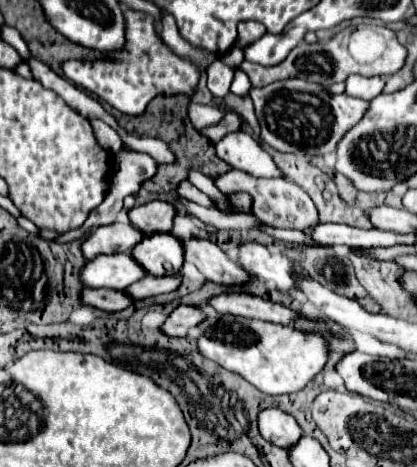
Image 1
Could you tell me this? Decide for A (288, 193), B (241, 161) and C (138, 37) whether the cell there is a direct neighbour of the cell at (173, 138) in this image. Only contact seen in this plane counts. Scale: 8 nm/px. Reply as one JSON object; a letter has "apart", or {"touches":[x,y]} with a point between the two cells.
{"A":{"touches":[222,174]},"B":{"touches":[220,157]},"C":{"touches":[147,105]}}

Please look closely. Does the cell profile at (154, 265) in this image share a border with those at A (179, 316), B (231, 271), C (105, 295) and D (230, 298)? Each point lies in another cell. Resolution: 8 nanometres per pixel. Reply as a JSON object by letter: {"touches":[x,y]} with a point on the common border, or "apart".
{"A":"apart","B":{"touches":[182,249]},"C":"apart","D":"apart"}

